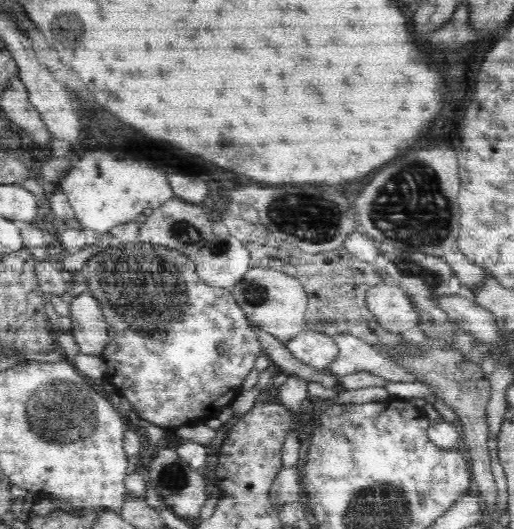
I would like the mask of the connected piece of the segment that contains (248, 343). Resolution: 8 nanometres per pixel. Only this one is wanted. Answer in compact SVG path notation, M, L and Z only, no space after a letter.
M112 239L106 249L89 258L87 267L83 267L82 278L89 284L90 293L95 296L97 303L103 310L108 325L109 343L102 351L100 360L104 365L102 380L113 386L115 393L129 400L133 410L145 421L149 421L159 428L175 430L181 426L206 424L208 420L217 418L242 392L245 377L255 367L255 360L260 353L264 353L259 338L256 337L256 327L239 309L234 295L227 287L211 286L200 279L196 272L194 261L189 256L180 253L179 249L167 249L164 245L140 243L140 241L120 241Z

